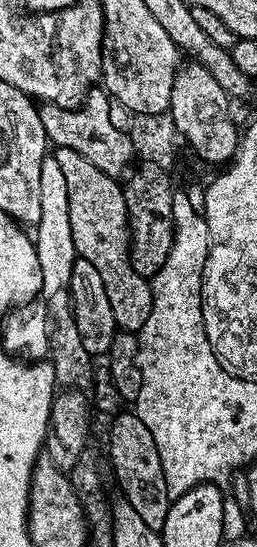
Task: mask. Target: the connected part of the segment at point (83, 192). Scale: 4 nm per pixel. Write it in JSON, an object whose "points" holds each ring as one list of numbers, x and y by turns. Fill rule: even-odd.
{"points":[[55,147,54,157,66,175,66,188,70,196,70,232,74,232,77,255,90,260,98,276,102,276,117,327,138,332,146,324,146,316,152,310,152,287,149,279,138,276,132,267,124,187,113,175,94,168,94,164,90,164,86,156,74,152,74,148]]}

